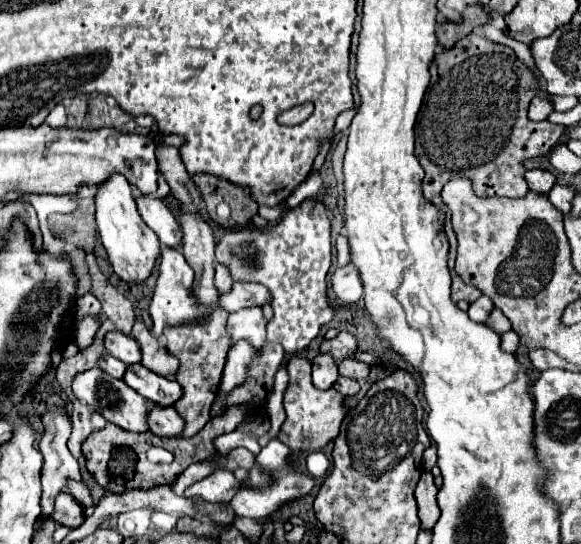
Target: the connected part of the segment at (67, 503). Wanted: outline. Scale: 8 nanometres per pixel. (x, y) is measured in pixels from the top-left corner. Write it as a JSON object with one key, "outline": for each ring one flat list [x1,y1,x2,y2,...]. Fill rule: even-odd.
{"outline":[[58,494,56,496,56,504,54,504,54,512,50,514,50,518,66,528,78,528,84,522,84,510,80,508,80,504,72,498,72,494]]}

